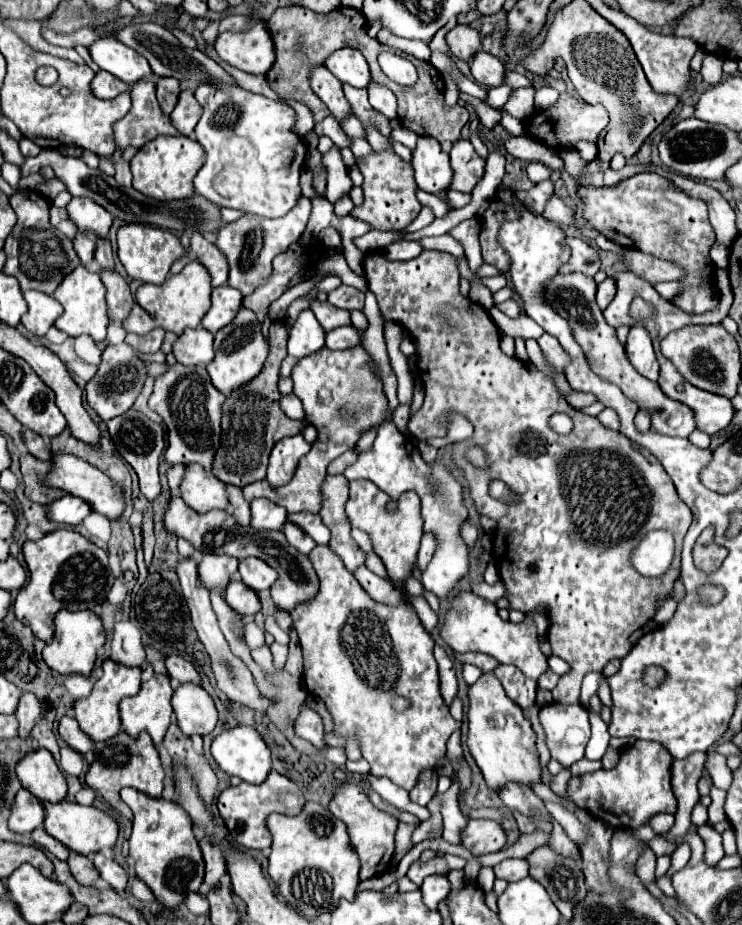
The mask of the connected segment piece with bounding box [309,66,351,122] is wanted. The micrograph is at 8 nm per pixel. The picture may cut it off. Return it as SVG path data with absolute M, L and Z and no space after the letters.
M309 66L309 82L313 92L327 104L339 122L351 114L351 108L341 90L341 82L331 72L327 72L325 66Z

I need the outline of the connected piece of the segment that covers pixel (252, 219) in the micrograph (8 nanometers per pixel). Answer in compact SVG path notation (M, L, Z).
M301 198L297 202L297 206L283 218L271 220L271 218L263 218L263 216L245 214L231 224L223 224L217 230L215 244L229 260L229 282L227 284L241 290L245 296L249 292L253 292L253 288L257 288L257 284L261 284L261 280L265 276L269 276L273 258L301 238L301 234L305 232L309 214L311 214L311 202L309 202L309 198Z

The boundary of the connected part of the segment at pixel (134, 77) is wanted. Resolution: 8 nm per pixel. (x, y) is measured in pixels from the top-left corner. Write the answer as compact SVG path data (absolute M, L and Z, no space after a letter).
M113 36L99 38L89 48L89 52L101 70L117 76L125 84L135 84L141 80L155 78L153 70L149 68L149 62L145 58L141 58L133 48L121 44Z

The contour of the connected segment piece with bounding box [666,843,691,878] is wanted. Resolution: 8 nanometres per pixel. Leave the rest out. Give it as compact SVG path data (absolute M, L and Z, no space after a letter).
M687 843L681 844L671 855L671 867L666 876L671 878L673 874L681 870L689 861L691 855L690 847Z

